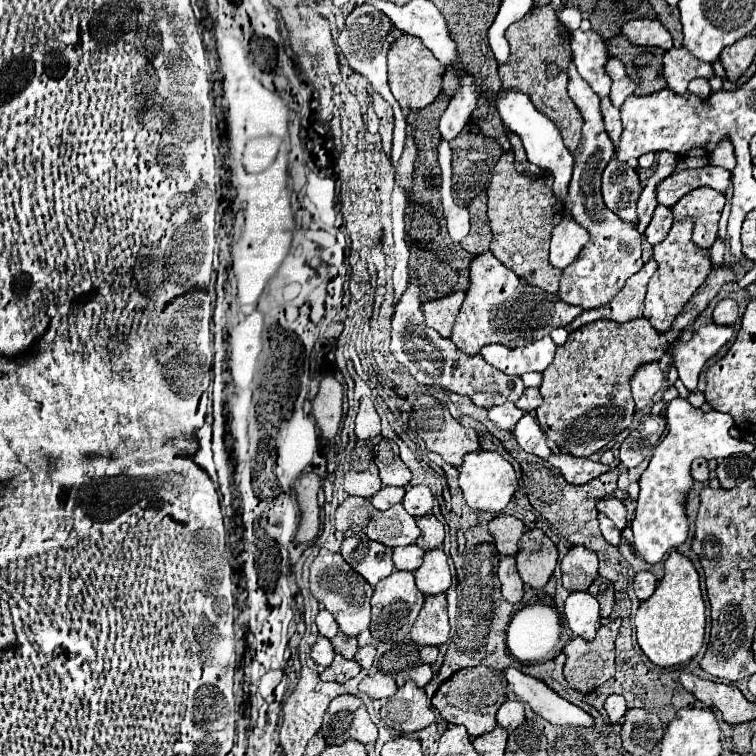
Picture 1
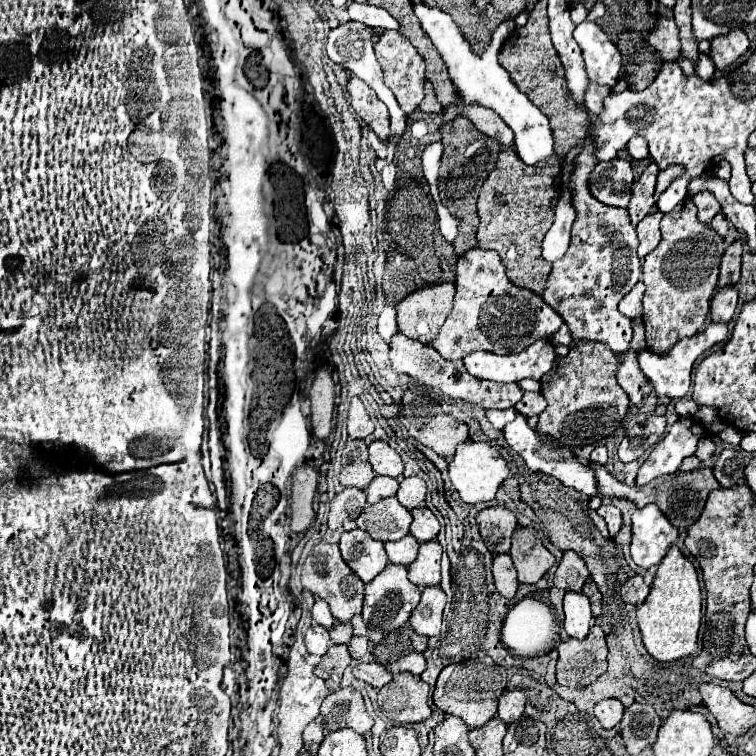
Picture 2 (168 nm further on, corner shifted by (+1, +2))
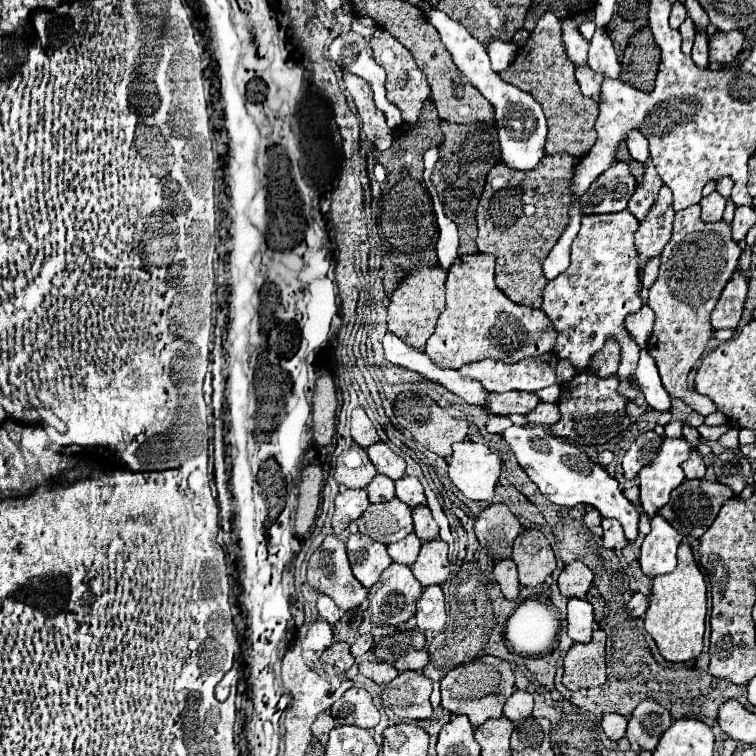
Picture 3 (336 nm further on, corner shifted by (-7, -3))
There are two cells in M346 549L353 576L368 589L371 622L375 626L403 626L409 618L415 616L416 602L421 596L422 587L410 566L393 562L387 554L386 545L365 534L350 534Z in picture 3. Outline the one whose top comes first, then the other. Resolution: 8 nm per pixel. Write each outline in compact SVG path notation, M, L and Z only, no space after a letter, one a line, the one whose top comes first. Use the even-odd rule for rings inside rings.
M350 534L346 549L352 574L365 589L376 584L382 572L393 562L387 554L386 545L365 534Z
M392 562L376 584L368 588L371 622L375 626L403 626L414 617L422 587L410 566Z

